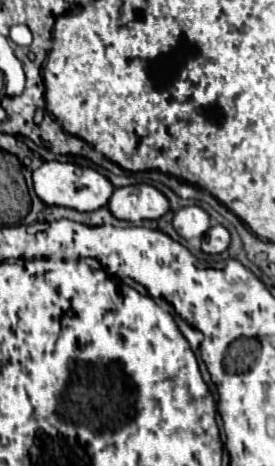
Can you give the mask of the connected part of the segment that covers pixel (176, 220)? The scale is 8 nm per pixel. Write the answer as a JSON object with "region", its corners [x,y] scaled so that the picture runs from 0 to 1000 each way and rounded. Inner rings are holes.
{"region":[[[680,442],[680,446],[658,446],[636,455],[629,464],[629,489],[636,498],[673,511],[673,515],[695,515],[695,511],[724,511],[738,506],[767,485],[767,468],[745,451],[731,451],[724,442]]]}

